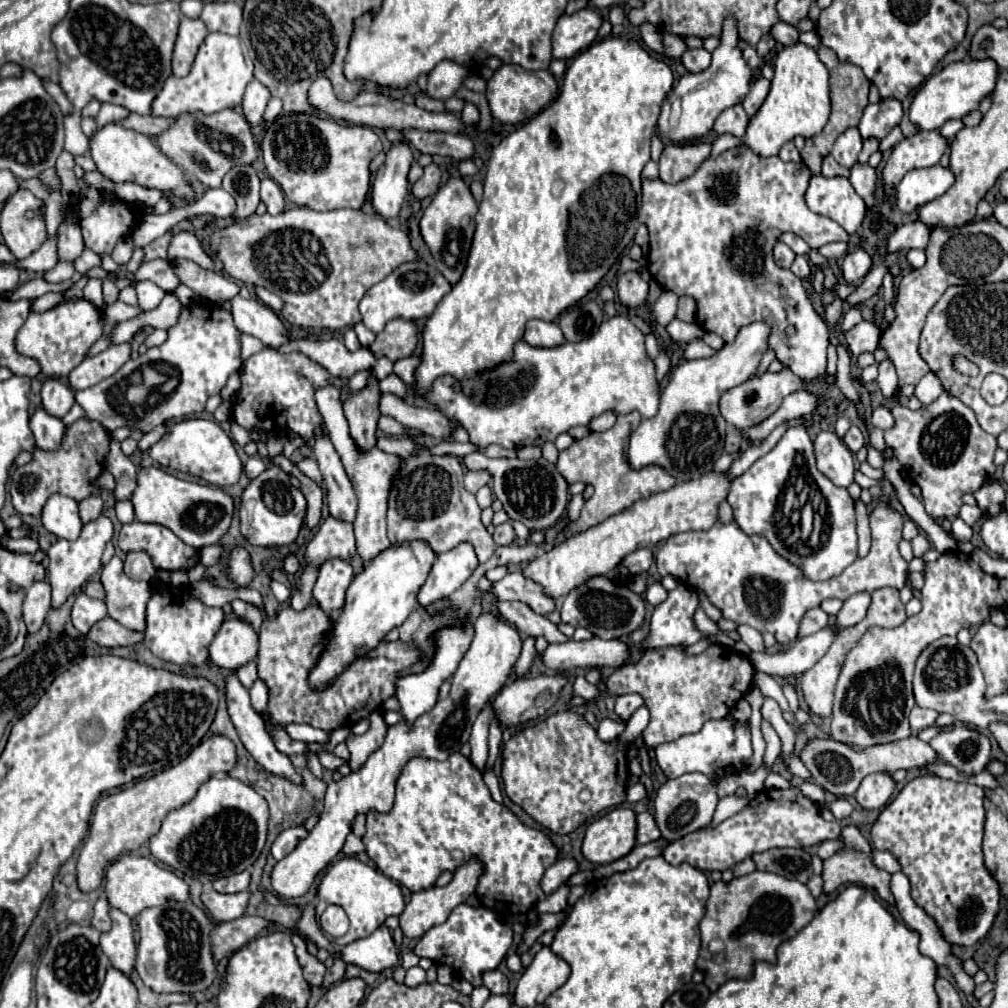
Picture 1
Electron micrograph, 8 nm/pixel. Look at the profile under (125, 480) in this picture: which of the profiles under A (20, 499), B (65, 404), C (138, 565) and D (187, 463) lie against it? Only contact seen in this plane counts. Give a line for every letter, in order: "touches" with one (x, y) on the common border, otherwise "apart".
A: touches (108, 452)
B: apart
C: apart
D: apart

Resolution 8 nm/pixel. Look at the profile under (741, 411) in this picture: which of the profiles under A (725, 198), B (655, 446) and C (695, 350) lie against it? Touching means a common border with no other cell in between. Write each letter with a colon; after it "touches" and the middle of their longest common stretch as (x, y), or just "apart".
A: touches (794, 373)
B: touches (725, 392)
C: apart

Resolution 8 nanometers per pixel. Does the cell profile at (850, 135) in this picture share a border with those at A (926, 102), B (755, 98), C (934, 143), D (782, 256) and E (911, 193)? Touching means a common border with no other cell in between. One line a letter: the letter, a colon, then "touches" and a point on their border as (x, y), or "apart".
A: apart
B: apart
C: apart
D: apart
E: apart

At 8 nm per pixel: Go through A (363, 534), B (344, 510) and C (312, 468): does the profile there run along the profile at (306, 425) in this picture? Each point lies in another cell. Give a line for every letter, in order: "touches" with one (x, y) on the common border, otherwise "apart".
A: touches (315, 400)
B: touches (314, 431)
C: apart

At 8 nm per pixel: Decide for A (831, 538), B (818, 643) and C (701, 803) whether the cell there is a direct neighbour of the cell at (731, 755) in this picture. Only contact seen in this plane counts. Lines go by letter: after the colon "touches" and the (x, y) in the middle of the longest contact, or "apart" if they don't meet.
A: apart
B: apart
C: touches (691, 772)

